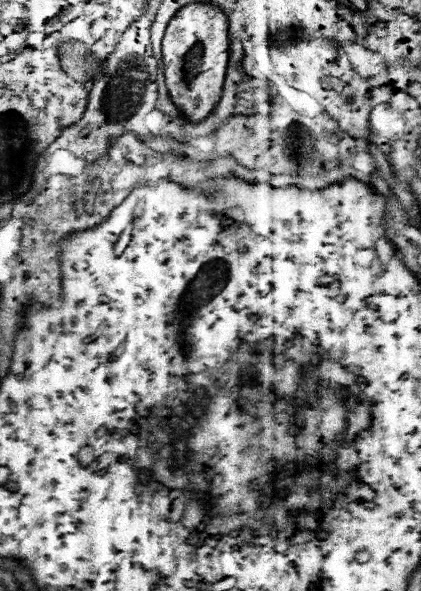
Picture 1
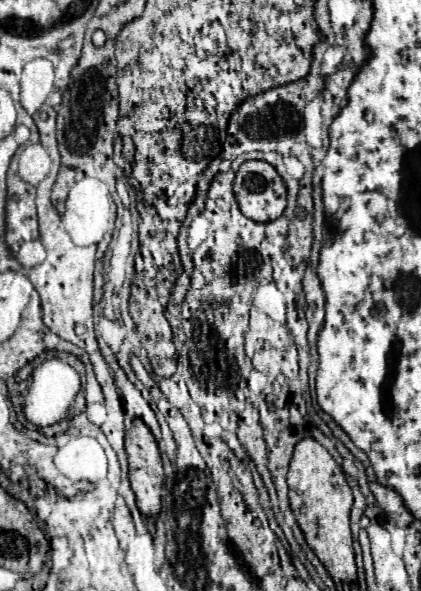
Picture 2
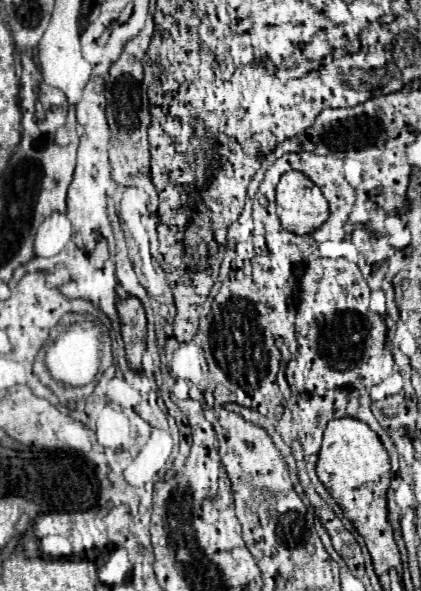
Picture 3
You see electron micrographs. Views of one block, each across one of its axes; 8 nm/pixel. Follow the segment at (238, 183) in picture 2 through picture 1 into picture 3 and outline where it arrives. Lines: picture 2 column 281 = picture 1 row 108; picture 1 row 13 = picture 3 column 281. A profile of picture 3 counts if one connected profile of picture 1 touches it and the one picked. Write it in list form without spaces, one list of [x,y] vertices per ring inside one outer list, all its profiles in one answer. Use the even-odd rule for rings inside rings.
[[[286,172],[280,178],[276,204],[282,226],[292,234],[312,234],[330,216],[320,188],[302,172]]]

